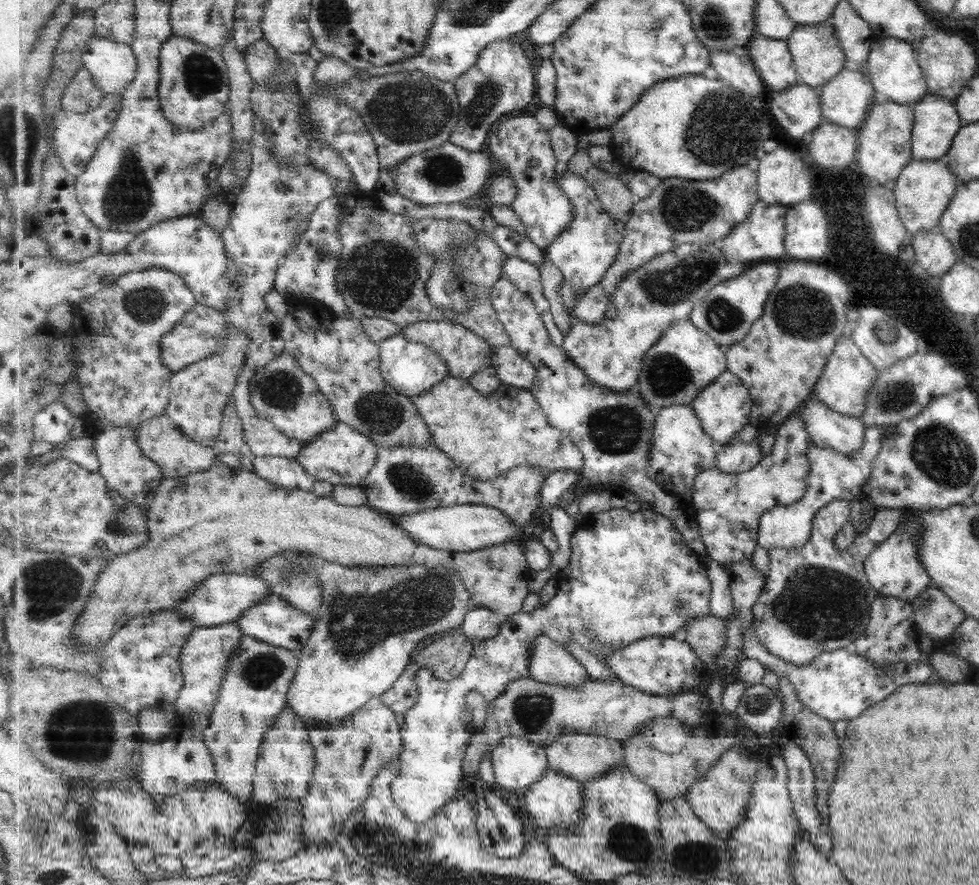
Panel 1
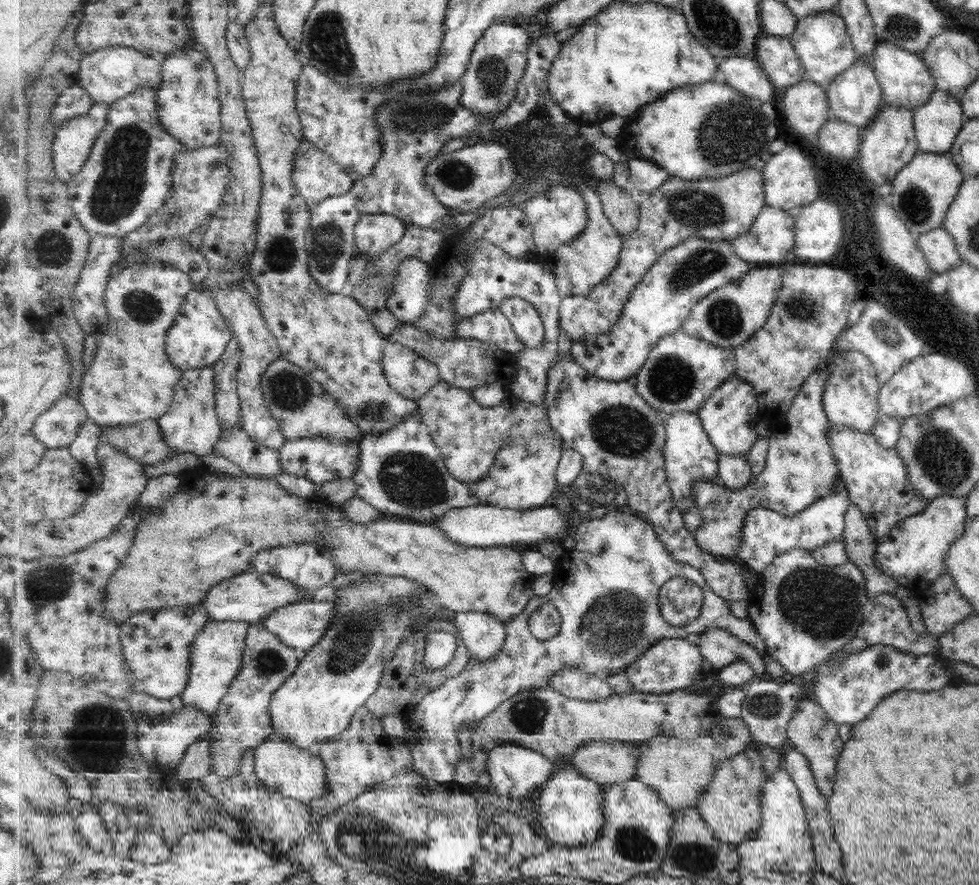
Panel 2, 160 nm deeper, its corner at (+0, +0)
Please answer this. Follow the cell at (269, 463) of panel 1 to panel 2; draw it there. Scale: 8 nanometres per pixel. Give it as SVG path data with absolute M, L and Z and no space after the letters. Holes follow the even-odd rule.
M223 423L223 432L214 453L237 463L247 475L253 477L285 474L280 452L268 446L259 446L241 423L233 425L232 429L225 429Z

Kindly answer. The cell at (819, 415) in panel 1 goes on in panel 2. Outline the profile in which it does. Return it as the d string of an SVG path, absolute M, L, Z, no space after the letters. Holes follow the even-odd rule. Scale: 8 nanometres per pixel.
M829 423L829 446L836 459L839 477L847 489L849 505L861 511L869 532L876 539L885 536L903 518L925 509L923 500L913 493L907 482L904 462L895 450L882 447L871 434Z

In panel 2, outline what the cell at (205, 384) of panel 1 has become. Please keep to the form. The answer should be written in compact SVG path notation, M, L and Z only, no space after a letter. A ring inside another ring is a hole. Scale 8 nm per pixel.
M213 365L184 371L170 409L158 419L166 443L177 453L191 452L200 458L213 453L215 445L218 445L223 420L216 411L214 372Z

